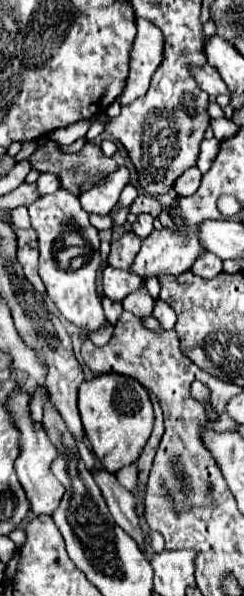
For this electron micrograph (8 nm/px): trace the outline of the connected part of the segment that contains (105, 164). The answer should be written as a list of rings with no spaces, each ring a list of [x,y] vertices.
[[[49,139],[45,145],[37,147],[37,151],[31,155],[31,165],[33,165],[33,169],[37,169],[41,173],[45,173],[45,171],[55,173],[59,177],[61,187],[67,189],[69,193],[75,193],[75,195],[81,195],[87,187],[95,185],[99,179],[107,177],[107,173],[111,173],[117,167],[115,159],[105,157],[105,153],[101,151],[101,147],[95,145],[95,143],[87,141],[81,151],[77,151],[77,153],[65,153],[65,151],[61,151],[57,147],[57,141],[53,141],[53,139]]]

